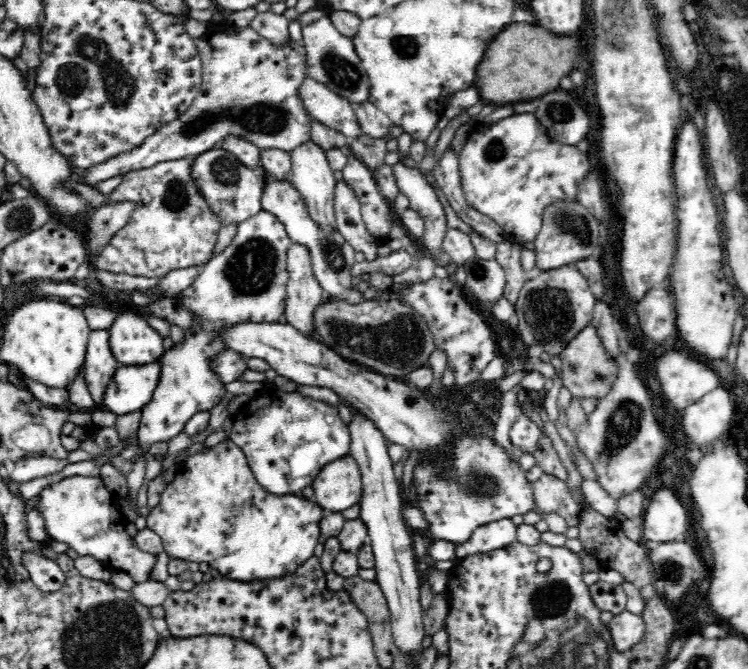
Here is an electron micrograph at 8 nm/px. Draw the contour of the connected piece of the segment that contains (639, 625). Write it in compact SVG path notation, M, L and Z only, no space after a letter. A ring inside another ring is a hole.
M622 610L609 622L613 643L618 651L628 652L634 644L642 640L645 633L645 622L642 615Z

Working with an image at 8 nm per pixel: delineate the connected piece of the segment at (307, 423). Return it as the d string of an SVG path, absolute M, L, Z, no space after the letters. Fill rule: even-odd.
M267 388L250 399L230 421L227 437L245 452L257 482L268 492L298 495L302 488L311 484L323 464L349 454L349 429L338 416L337 406L314 400L297 390L285 393Z

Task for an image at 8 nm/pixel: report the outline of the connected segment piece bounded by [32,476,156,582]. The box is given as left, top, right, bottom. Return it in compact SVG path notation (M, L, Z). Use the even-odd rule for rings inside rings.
M64 476L52 484L46 484L32 498L32 503L44 520L48 540L62 542L68 546L68 549L74 550L80 556L90 556L101 560L111 569L122 570L128 573L135 582L148 579L148 572L152 570L156 557L138 549L133 539L126 533L124 528L128 523L128 518L122 513L117 499L108 491L101 477Z

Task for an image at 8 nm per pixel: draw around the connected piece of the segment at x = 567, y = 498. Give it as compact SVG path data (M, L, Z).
M544 473L539 480L531 483L531 489L537 510L556 512L566 519L569 526L576 526L578 503L562 480Z

